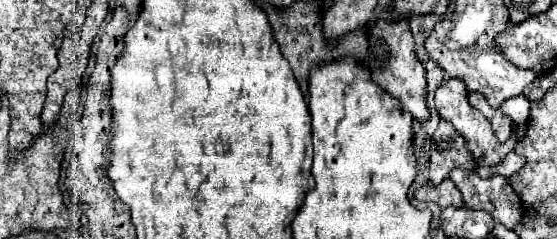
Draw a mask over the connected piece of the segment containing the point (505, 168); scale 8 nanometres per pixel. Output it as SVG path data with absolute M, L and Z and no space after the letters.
M511 152L506 155L506 159L502 159L502 163L500 163L500 165L496 165L496 167L488 167L488 169L478 169L478 173L480 173L482 177L490 177L490 175L510 177L510 175L512 175L512 173L516 173L524 163L526 163L526 159L524 159L524 157L520 157L520 155L516 155L516 153Z

